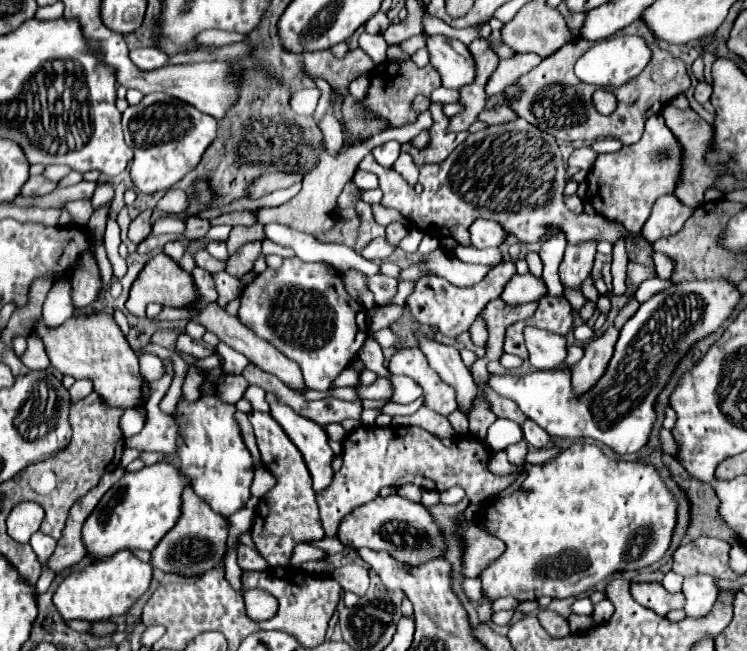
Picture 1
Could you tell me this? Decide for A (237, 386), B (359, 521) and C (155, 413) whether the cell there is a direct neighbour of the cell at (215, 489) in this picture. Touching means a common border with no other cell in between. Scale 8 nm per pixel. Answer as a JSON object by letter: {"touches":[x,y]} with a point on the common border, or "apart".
{"A":{"touches":[221,400]},"B":"apart","C":{"touches":[178,433]}}

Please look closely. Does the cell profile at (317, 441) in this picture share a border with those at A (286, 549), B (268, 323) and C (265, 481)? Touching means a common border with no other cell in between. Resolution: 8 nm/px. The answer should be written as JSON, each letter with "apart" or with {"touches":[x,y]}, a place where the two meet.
{"A":{"touches":[295,447]},"B":"apart","C":"apart"}

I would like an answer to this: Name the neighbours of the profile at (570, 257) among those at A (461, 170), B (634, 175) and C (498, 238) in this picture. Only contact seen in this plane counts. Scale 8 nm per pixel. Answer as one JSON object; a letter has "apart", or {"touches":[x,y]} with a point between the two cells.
{"A":{"touches":[582,242]},"B":"apart","C":"apart"}

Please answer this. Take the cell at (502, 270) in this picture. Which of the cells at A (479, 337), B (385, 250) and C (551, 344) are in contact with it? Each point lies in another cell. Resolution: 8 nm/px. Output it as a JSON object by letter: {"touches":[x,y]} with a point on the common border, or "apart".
{"A":{"touches":[472,323]},"B":"apart","C":"apart"}

